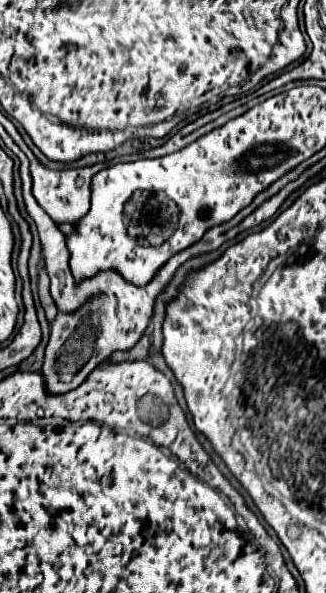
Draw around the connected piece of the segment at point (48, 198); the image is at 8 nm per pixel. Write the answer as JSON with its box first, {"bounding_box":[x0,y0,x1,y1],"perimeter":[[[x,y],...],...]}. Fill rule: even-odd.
{"bounding_box":[26,151,108,223],"perimeter":[[[32,151],[26,153],[30,159],[30,173],[32,173],[32,193],[36,201],[46,209],[46,213],[56,223],[78,223],[88,211],[90,211],[90,195],[92,195],[92,177],[108,167],[106,163],[96,163],[92,167],[80,167],[80,169],[66,169],[66,171],[50,171],[46,169]],[[86,173],[86,175],[84,175]],[[86,177],[86,179],[84,179]],[[84,179],[84,181],[82,181]]]}

